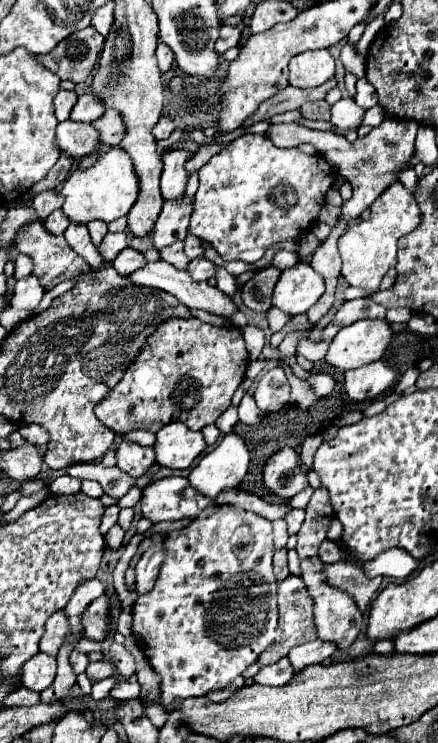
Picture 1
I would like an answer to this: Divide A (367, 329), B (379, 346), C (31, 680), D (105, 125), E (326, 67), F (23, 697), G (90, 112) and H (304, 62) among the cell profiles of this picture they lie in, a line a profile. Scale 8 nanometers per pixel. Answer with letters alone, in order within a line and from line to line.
A B
C
D
E H
F
G

